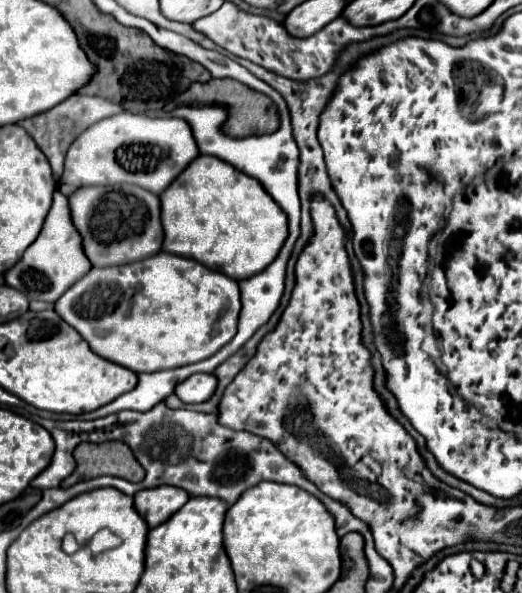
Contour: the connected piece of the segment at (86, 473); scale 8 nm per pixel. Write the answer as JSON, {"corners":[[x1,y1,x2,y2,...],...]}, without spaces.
{"corners":[[107,441,107,443,81,443,75,453,77,469,61,483,61,487,71,487,73,483,95,479,101,475,113,475,127,481,143,481,145,471,133,459,131,449,121,441]]}

